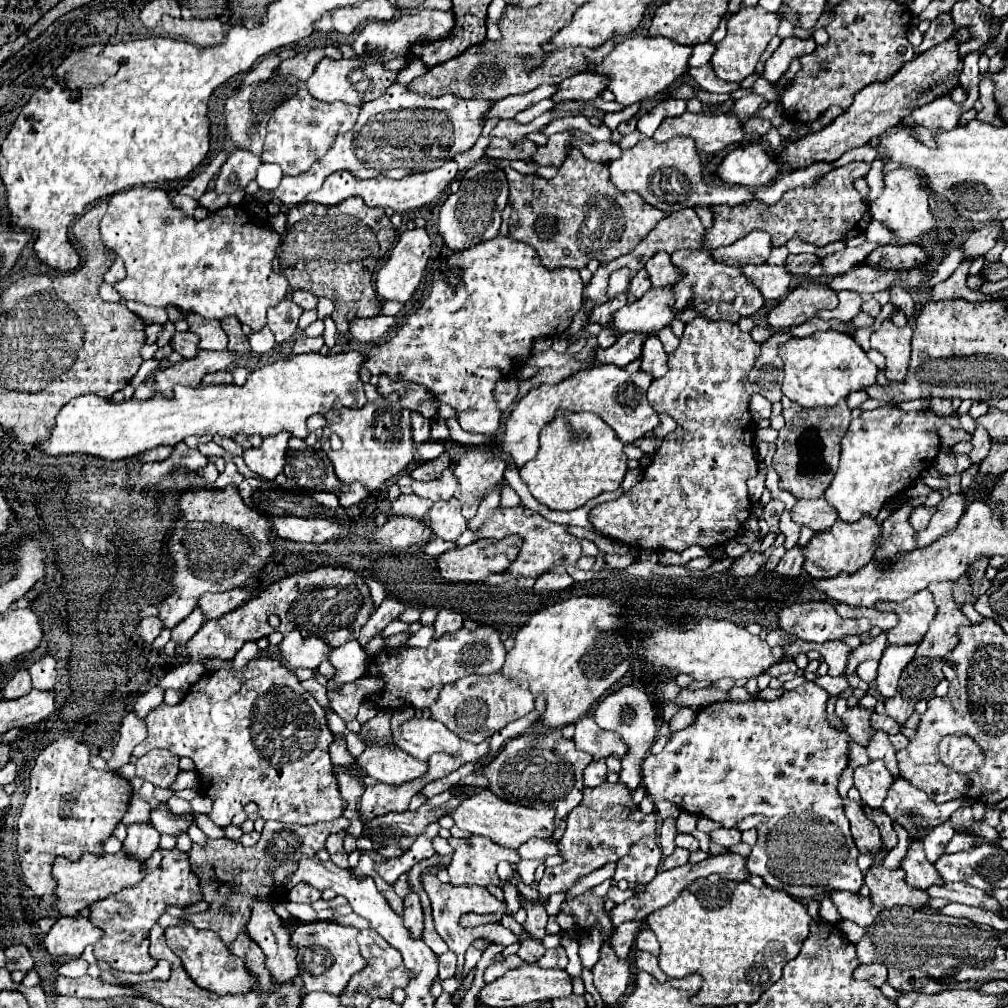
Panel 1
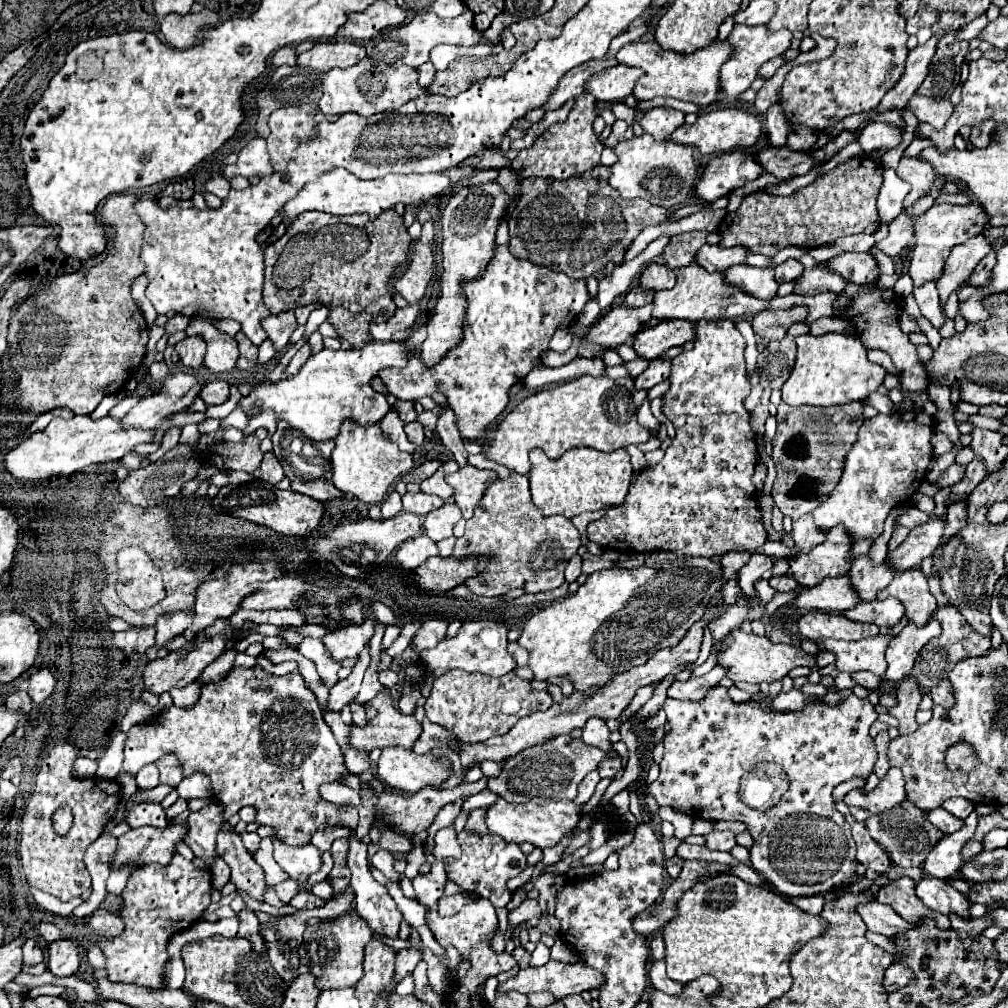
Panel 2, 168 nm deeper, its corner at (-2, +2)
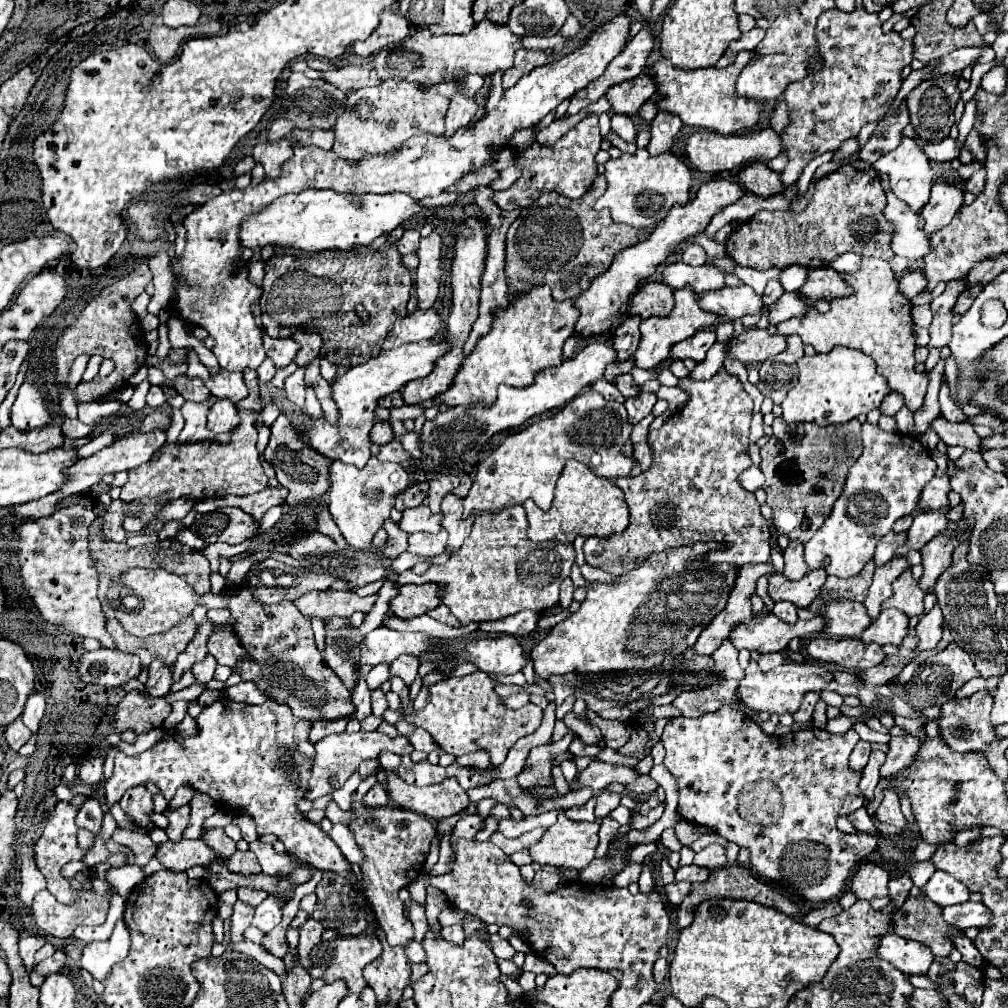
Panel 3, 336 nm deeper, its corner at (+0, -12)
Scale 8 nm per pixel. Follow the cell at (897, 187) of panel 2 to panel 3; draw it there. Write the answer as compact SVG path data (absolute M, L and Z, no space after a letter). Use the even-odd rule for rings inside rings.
M887 192L887 206L883 214L895 224L891 248L897 256L907 260L921 260L927 252L931 252L927 232L917 228L917 214L911 212L907 204L899 202L891 192Z

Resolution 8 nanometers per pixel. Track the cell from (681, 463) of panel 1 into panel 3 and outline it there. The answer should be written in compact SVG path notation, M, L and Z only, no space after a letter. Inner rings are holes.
M721 368L707 382L683 378L679 386L689 392L691 398L675 414L675 418L669 418L659 430L649 430L649 446L653 452L651 466L639 476L621 476L613 480L615 486L623 490L625 500L629 502L631 518L625 532L615 534L605 542L591 542L589 538L585 540L585 562L593 568L601 568L613 576L621 576L649 554L663 552L667 548L689 546L695 542L723 542L725 548L709 556L709 560L717 564L745 566L751 562L769 562L769 530L765 518L759 512L759 502L737 482L739 474L753 464L747 452L753 400L743 390L743 384L725 368Z

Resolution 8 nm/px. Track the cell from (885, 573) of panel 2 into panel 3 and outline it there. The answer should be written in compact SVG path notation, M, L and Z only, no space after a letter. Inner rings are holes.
M831 602L825 612L825 634L837 638L857 638L871 624L867 608L861 602Z

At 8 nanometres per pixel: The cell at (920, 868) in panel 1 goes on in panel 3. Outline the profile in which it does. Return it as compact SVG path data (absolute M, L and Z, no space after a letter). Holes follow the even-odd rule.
M955 936L955 938L953 938L953 944L955 944L955 948L961 952L963 962L973 964L975 968L983 968L983 966L985 966L985 964L983 964L983 956L979 956L979 950L975 948L975 944L973 944L967 936Z

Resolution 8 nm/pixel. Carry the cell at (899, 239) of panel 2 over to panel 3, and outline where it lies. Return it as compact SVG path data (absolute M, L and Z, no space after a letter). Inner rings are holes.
M937 182L931 190L931 200L921 208L921 216L925 218L923 230L933 234L935 230L947 226L959 206L963 204L963 190L951 182Z

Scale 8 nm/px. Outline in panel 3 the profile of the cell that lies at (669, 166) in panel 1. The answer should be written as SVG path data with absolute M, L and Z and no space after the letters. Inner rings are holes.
M637 150L633 154L623 154L617 160L609 160L603 172L607 180L605 194L595 202L597 210L609 208L611 216L619 224L633 228L653 228L659 224L673 204L687 204L691 188L691 170L673 152L663 152L651 156L647 150Z

